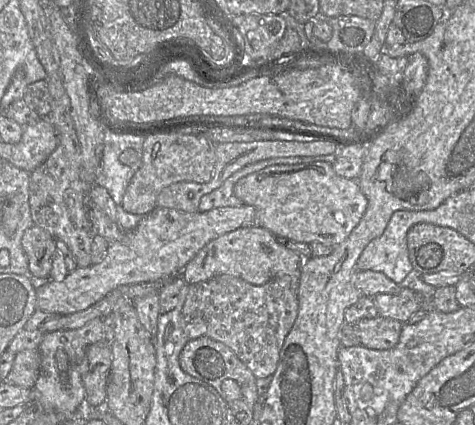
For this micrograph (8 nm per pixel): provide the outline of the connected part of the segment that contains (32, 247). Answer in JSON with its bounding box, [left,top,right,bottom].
[21,224,56,277]

